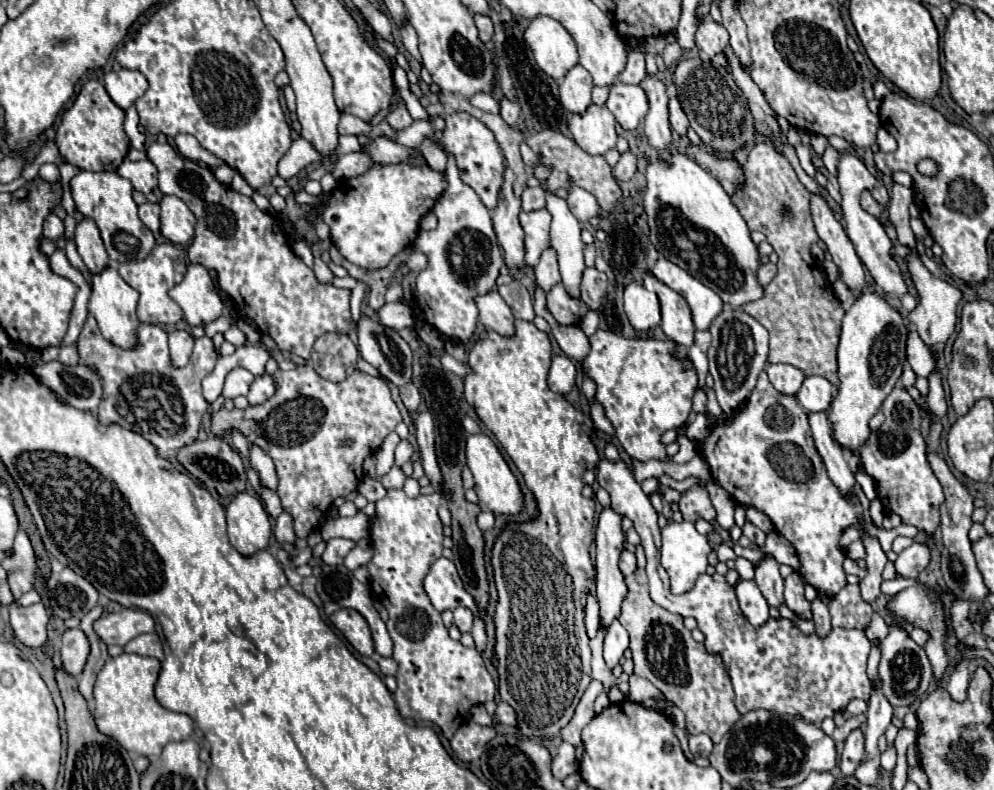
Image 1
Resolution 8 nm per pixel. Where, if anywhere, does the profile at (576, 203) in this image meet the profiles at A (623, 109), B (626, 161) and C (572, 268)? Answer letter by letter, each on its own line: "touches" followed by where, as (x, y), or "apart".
A: apart
B: apart
C: touches (573, 214)

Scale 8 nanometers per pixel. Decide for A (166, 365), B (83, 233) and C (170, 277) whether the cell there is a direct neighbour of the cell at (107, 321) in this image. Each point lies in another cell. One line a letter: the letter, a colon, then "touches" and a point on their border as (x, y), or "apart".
A: touches (110, 340)
B: touches (100, 270)
C: touches (133, 288)

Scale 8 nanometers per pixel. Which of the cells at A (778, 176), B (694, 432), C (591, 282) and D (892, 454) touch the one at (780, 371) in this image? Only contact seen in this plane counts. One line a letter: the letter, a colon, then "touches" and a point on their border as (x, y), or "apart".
A: touches (789, 364)
B: apart
C: apart
D: apart

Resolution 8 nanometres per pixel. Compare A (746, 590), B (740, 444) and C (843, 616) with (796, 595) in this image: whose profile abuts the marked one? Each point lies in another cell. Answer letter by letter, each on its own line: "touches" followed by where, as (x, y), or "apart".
A: apart
B: touches (802, 577)
C: apart

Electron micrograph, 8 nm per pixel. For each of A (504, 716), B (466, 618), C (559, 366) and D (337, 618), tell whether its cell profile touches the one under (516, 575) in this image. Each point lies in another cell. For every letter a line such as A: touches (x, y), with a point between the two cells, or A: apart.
A: touches (513, 708)
B: apart
C: touches (547, 377)
D: apart

